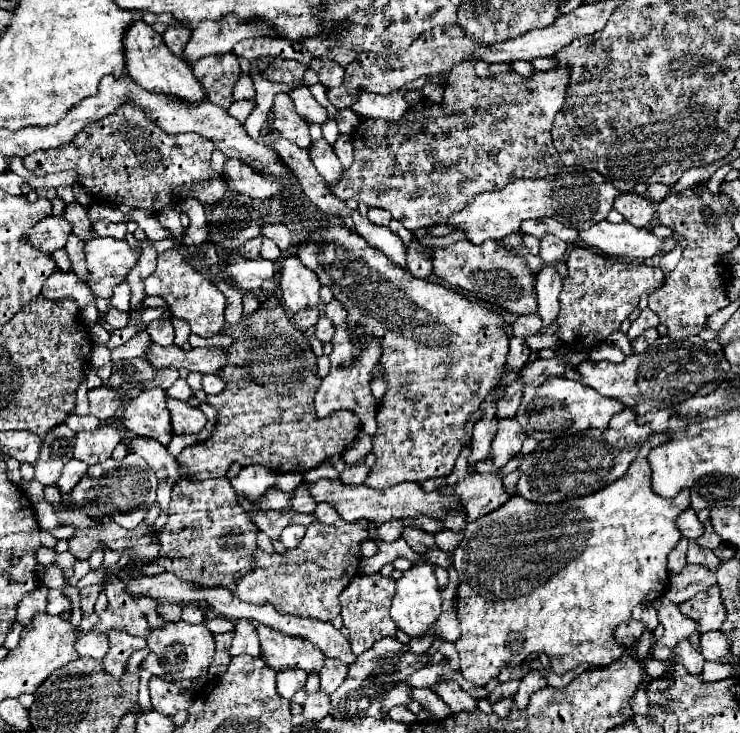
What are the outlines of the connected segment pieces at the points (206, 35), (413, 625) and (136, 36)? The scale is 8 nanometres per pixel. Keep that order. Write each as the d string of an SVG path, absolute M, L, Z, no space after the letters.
M223 18L223 22L201 22L193 30L191 40L183 46L183 60L193 64L211 54L227 54L245 38L259 38L259 34L255 34L251 26L239 26L235 18Z
M417 562L397 580L397 592L393 596L391 606L391 620L397 624L399 630L409 634L411 638L425 638L439 616L441 616L441 596L433 568L429 562Z
M135 20L125 36L123 36L123 52L125 52L125 70L129 72L129 76L145 86L151 92L167 92L171 96L183 98L183 100L205 100L203 88L199 86L199 82L195 82L195 76L191 74L191 68L175 54L171 54L171 50L167 50L163 38L143 20Z

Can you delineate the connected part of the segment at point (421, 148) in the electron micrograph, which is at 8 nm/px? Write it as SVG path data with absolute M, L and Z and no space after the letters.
M459 62L445 84L441 104L421 100L411 106L399 122L383 124L383 120L368 118L353 132L355 160L351 168L343 172L339 184L331 188L341 200L365 202L369 208L383 208L391 212L407 230L417 232L421 228L435 226L447 220L453 212L471 204L475 196L491 190L501 190L515 178L545 178L557 174L563 166L553 140L551 126L555 114L563 108L565 90L569 84L569 72L565 66L557 66L547 72L535 72L525 78L515 72L503 72L493 78L479 78L475 74L475 62Z

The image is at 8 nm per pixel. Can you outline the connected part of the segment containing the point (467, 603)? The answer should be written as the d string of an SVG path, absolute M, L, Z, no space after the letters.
M663 436L643 440L641 452L625 476L591 496L557 504L535 504L511 496L499 510L465 526L463 540L453 552L453 566L461 582L457 590L461 638L455 646L465 680L485 686L503 668L519 666L531 652L547 652L555 674L565 674L581 662L607 666L623 654L613 632L621 622L631 620L635 606L651 604L665 594L669 582L667 556L681 540L675 518L689 506L689 490L675 498L663 498L651 490L647 454L663 440Z

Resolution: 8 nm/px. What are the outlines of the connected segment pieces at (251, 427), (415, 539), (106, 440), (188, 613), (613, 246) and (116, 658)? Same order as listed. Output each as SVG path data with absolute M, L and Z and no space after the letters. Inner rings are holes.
M267 296L257 312L227 328L227 334L235 338L235 344L227 348L229 362L219 370L227 386L221 394L207 396L207 402L219 410L213 436L185 448L177 456L193 482L221 478L233 462L241 466L261 464L277 474L307 472L353 444L361 432L357 414L349 410L339 410L325 418L315 414L313 396L319 388L319 376L315 372L317 358L303 332L291 326L275 296ZM295 374L301 374L299 380L295 380Z
M405 528L403 538L407 540L407 544L409 544L415 552L429 552L429 550L437 550L435 536L433 536L433 534L429 534L429 532L425 532L425 530L419 530L419 528Z
M103 424L97 430L83 430L75 432L75 458L87 462L87 464L99 464L111 458L111 452L121 442L121 434L115 426Z
M185 606L185 608L183 608L183 620L191 622L191 624L201 624L201 622L205 620L205 614L203 614L203 610L197 608L197 606Z
M601 220L593 224L589 230L579 232L579 240L605 256L613 258L651 258L659 248L673 250L675 238L657 238L647 228L637 228L629 222L611 224L607 220Z
M109 630L107 634L111 640L111 648L101 662L103 668L111 672L111 676L119 676L125 670L129 656L139 648L147 648L147 640L141 636L131 636L123 630Z

